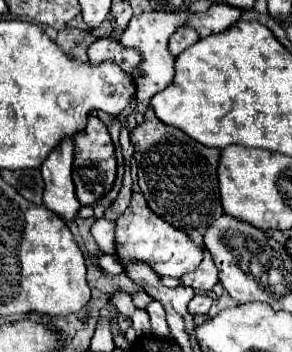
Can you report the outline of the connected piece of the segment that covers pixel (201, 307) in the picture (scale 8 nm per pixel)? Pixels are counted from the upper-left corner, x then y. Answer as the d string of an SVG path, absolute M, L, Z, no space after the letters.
M196 293L194 299L188 305L188 311L196 313L196 315L206 315L208 309L210 309L210 305L212 305L212 299L206 293Z

